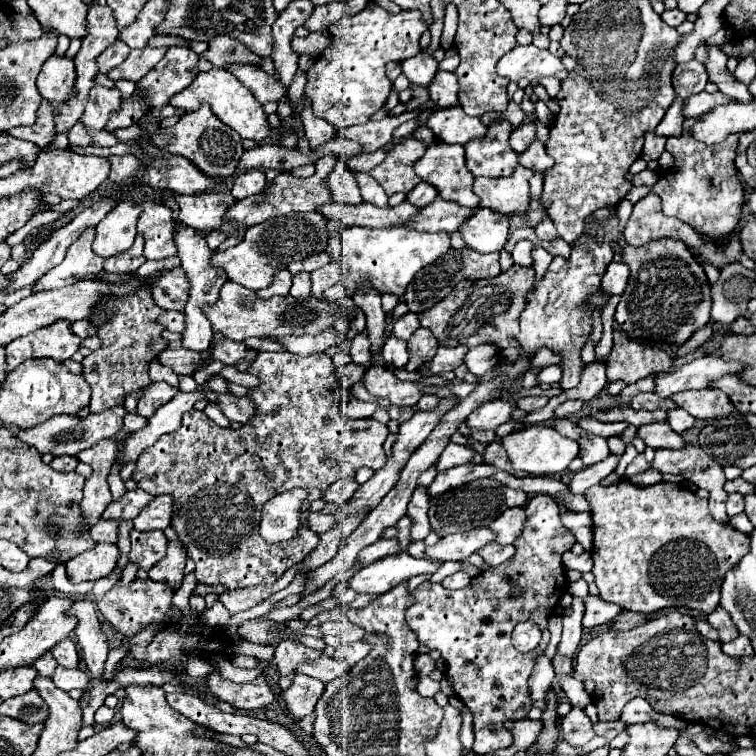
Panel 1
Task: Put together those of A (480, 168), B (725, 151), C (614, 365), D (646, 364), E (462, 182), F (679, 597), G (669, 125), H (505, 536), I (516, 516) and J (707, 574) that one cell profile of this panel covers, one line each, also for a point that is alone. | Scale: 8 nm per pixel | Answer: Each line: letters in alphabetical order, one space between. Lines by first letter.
A
B
C D
E
F J
G
H I

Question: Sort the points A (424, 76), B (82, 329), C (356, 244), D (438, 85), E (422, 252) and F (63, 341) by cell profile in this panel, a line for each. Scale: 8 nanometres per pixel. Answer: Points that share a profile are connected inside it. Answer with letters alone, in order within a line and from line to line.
A
B
C E
D
F

